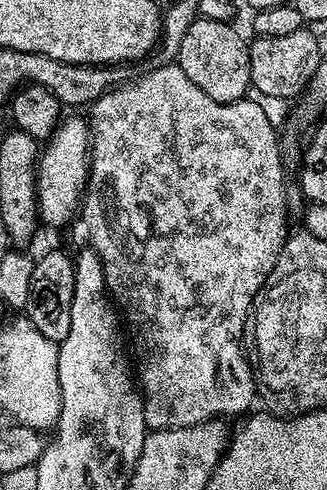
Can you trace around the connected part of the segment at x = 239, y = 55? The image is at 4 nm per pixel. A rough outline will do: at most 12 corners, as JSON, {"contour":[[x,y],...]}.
{"contour":[[199,16],[176,64],[220,103],[243,100],[250,46],[233,24]]}

